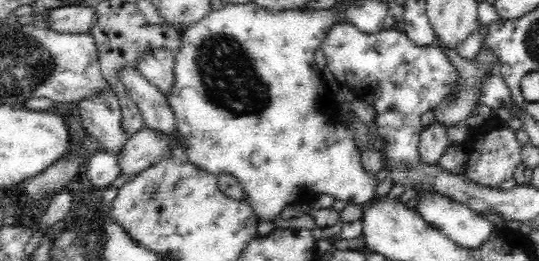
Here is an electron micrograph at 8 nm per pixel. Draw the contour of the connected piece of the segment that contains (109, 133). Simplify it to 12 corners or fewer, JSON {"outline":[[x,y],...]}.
{"outline":[[115,93],[80,101],[97,150],[118,157],[130,135]]}

